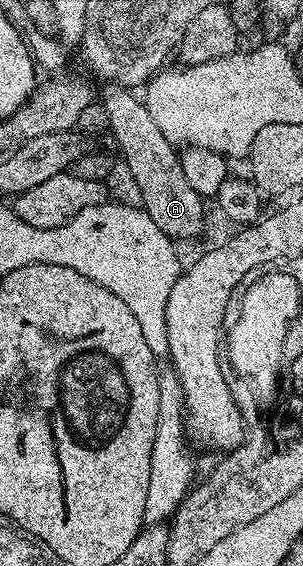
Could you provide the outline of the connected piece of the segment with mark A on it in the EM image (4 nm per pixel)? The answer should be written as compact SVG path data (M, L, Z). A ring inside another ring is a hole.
M111 85L106 88L107 92L101 96L101 102L103 104L103 108L105 109L105 113L109 117L109 125L111 126L111 130L109 132L110 138L115 138L115 143L119 146L118 154L121 156L123 154L123 159L127 162L127 171L131 174L131 179L133 182L139 186L139 195L143 200L141 200L141 206L143 210L149 213L149 217L153 221L153 225L157 225L157 229L161 229L161 233L165 233L169 236L172 241L180 241L179 239L195 239L199 234L203 231L203 203L205 203L204 196L198 195L197 192L193 189L193 185L189 185L189 180L185 178L185 169L181 169L181 161L179 160L180 152L176 150L176 148L171 146L170 141L165 137L165 133L161 133L161 129L157 129L157 121L153 121L153 117L149 117L149 109L147 108L146 102L142 98L139 99L134 90L120 87L118 85Z

